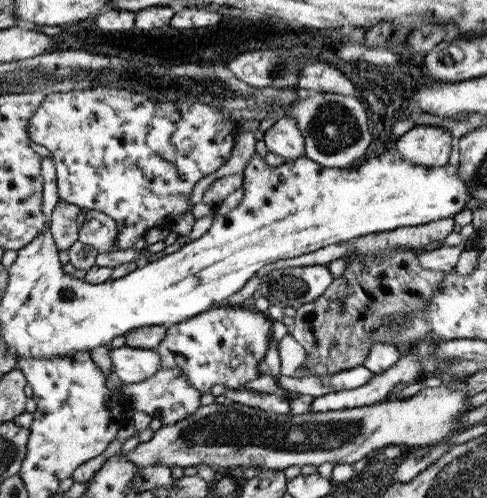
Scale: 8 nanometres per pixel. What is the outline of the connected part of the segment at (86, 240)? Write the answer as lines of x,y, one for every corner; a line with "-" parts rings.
87,209
83,224
79,226
78,240
83,244
93,246
97,252
116,250
114,238
117,234
115,221
102,212

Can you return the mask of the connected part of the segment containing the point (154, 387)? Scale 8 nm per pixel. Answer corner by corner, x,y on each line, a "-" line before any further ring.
179,367
157,369
153,376
135,384
122,384
122,394
131,408
145,412
151,418
157,418
160,426
169,426
193,414
199,407
200,392
193,388

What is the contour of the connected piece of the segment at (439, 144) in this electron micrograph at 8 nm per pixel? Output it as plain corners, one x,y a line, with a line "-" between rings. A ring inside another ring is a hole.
416,126
393,142
404,161
421,166
447,165
451,132
441,126

